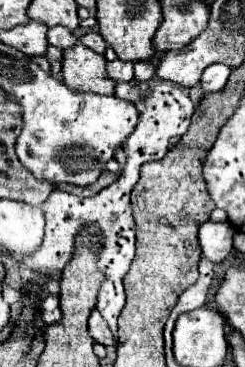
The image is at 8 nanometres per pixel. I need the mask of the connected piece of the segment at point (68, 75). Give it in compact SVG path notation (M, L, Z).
M77 42L63 52L63 82L77 92L115 94L115 80L107 78L105 56L95 54L91 48Z

